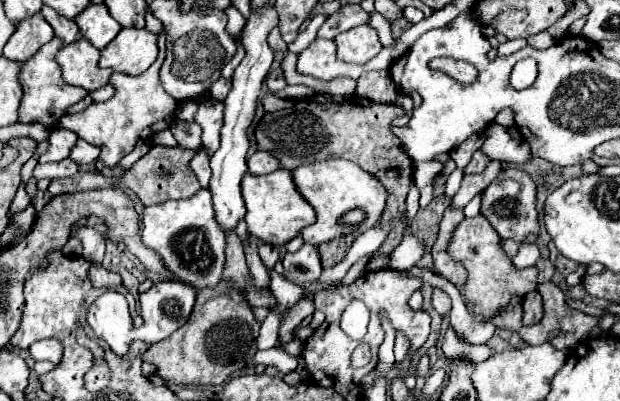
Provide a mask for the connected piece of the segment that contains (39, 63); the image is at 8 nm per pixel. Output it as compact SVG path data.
M52 38L48 44L44 44L36 56L32 56L24 66L22 66L22 88L24 88L24 98L20 104L20 122L32 122L38 120L42 124L46 124L48 128L54 128L60 120L60 116L64 116L66 108L76 104L78 100L82 100L84 96L88 96L88 92L84 88L76 88L76 86L68 86L62 76L60 76L60 66L54 60L54 54L62 48L62 42L58 38Z

